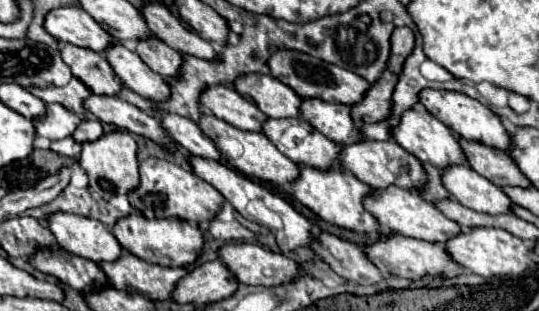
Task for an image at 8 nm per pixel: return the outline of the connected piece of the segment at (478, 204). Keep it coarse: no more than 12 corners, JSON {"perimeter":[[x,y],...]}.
{"perimeter":[[470,166],[446,168],[442,182],[466,208],[514,214],[502,188]]}

